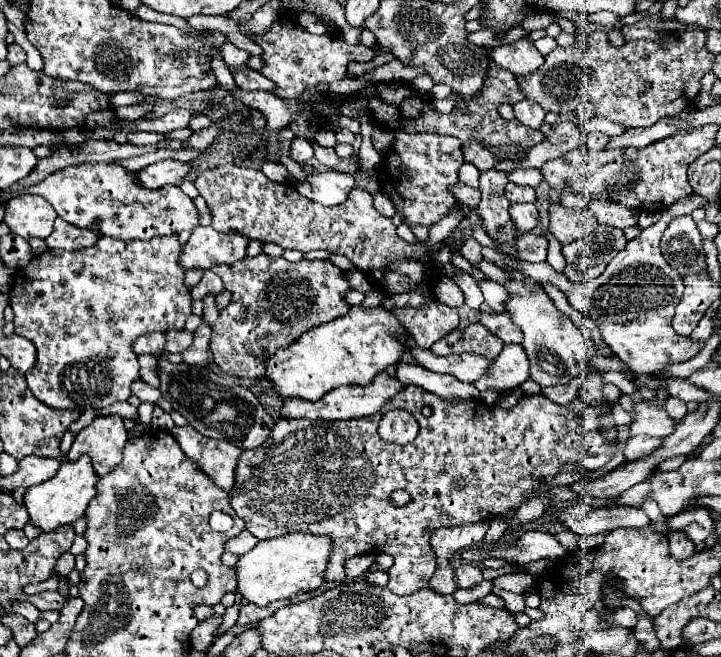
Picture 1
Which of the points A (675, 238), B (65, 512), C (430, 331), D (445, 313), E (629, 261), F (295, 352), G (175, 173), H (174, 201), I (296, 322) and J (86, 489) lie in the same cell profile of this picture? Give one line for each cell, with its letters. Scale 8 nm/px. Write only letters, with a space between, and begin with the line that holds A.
A
B J
C D
E
F
G
H
I

